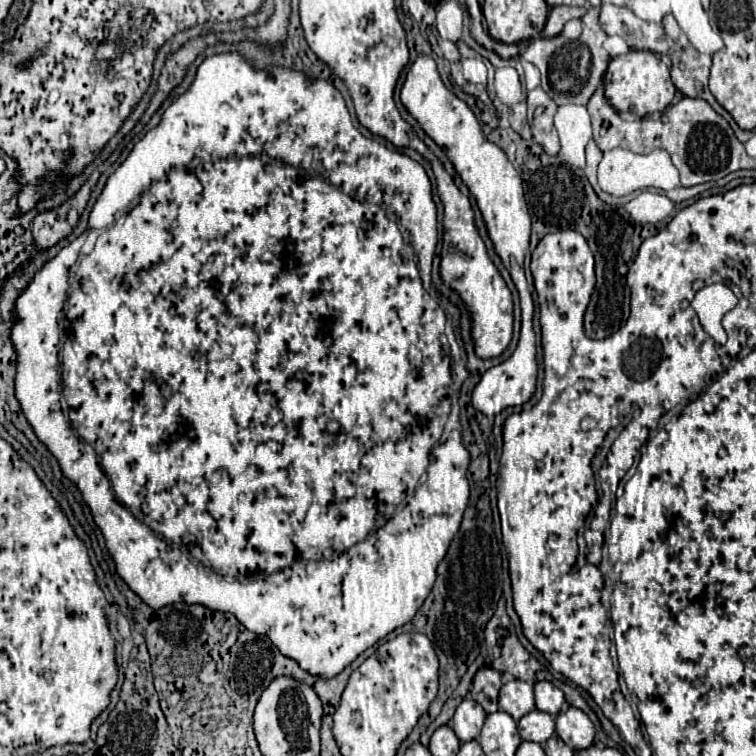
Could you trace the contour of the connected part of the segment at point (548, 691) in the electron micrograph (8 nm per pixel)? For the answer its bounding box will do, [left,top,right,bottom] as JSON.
[535,682,565,716]

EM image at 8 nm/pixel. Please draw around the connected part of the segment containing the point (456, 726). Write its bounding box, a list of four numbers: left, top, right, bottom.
[451,698,487,742]

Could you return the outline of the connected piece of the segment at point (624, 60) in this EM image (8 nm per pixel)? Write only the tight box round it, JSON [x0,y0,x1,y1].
[605,50,675,118]

